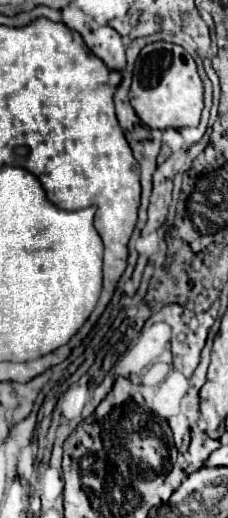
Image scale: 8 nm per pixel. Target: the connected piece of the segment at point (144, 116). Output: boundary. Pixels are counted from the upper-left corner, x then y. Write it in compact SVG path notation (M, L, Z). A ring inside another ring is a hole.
M147 44L135 62L129 100L135 114L149 128L179 130L185 126L197 126L203 110L203 82L197 74L195 60L177 44Z

